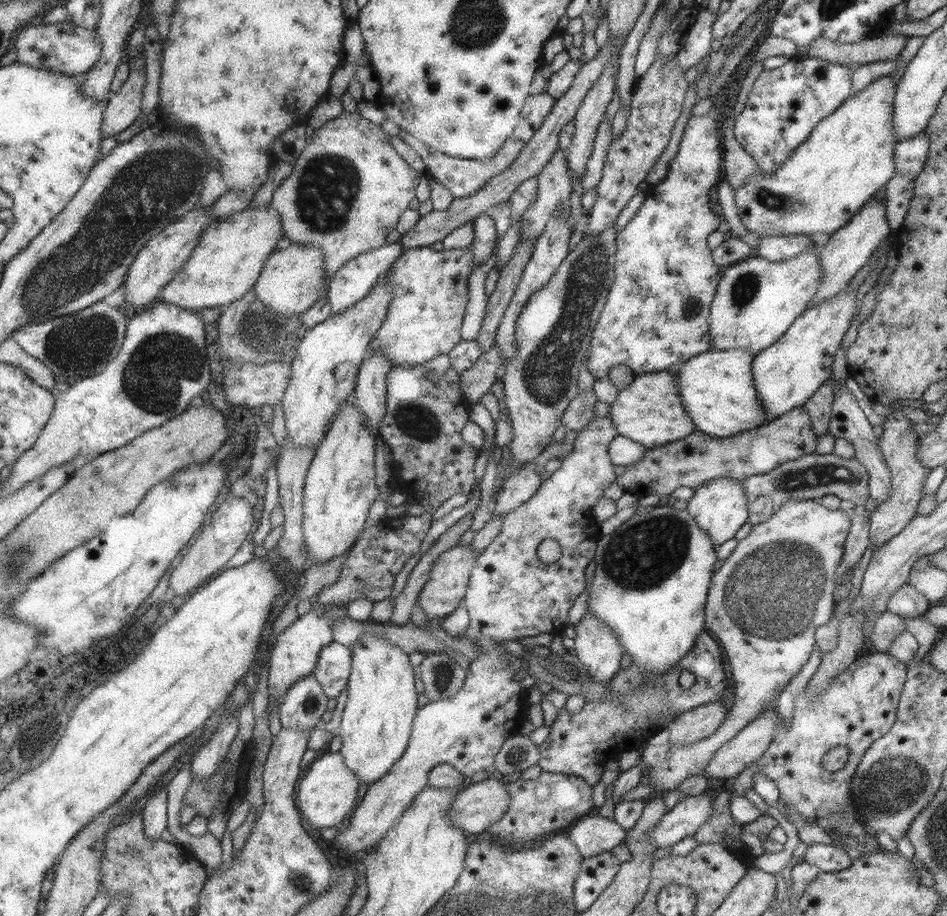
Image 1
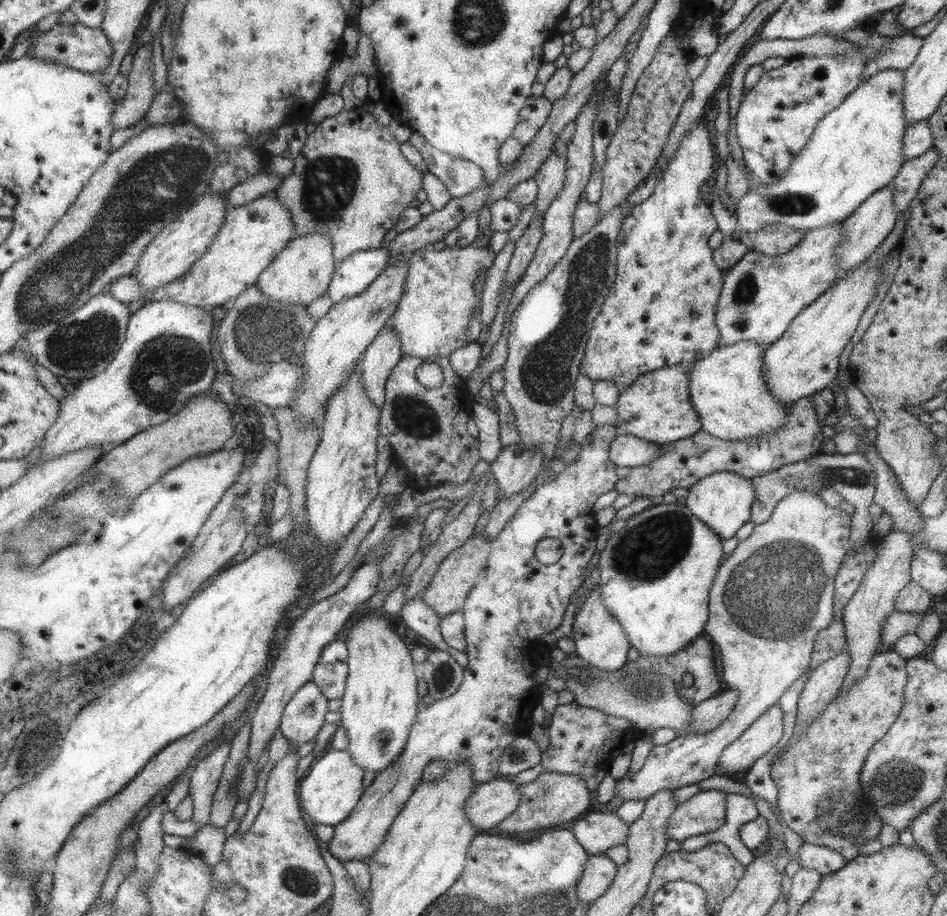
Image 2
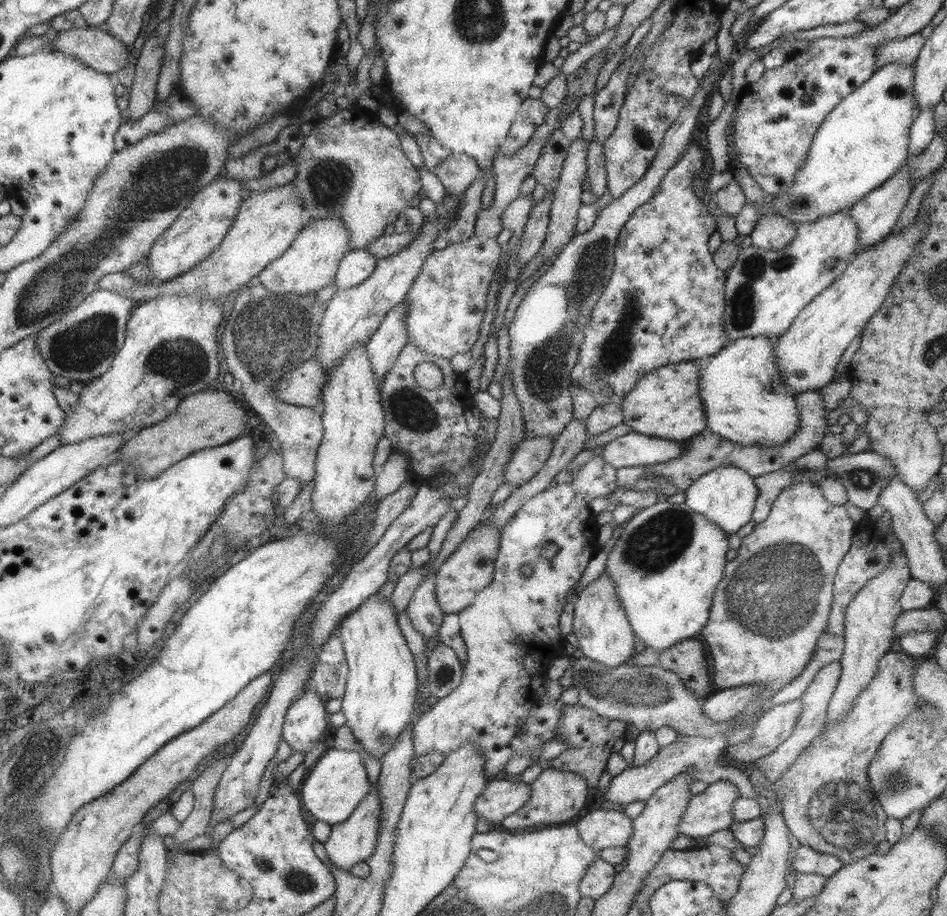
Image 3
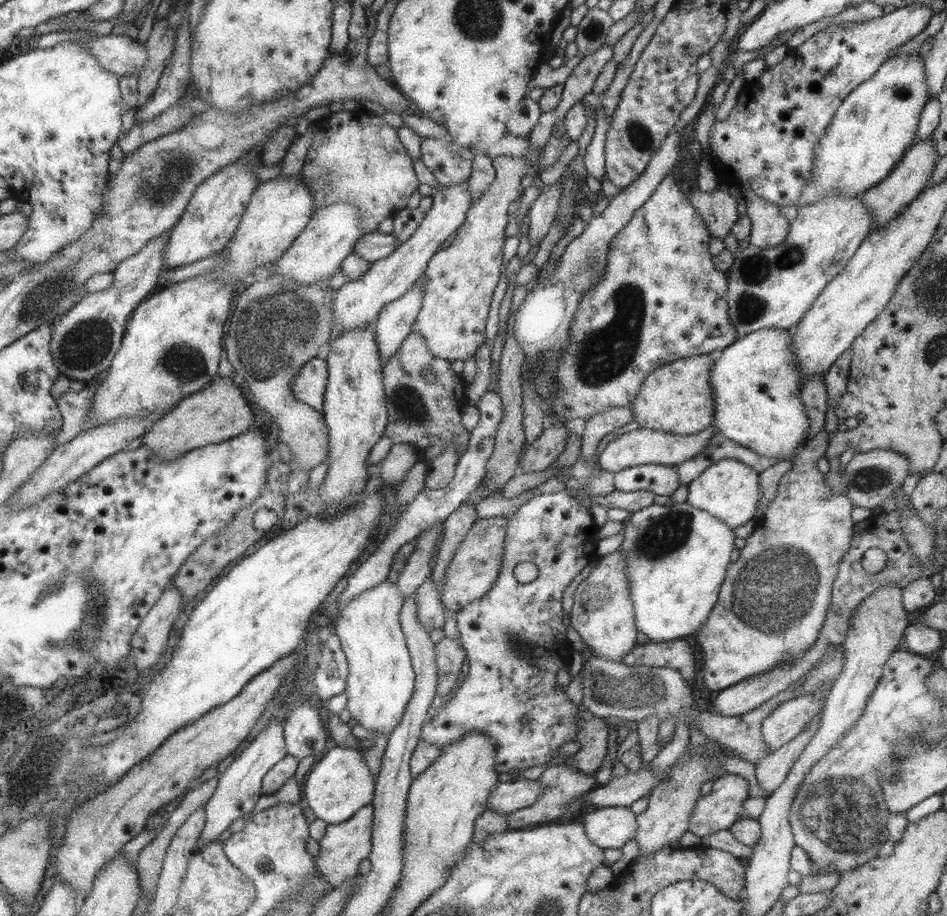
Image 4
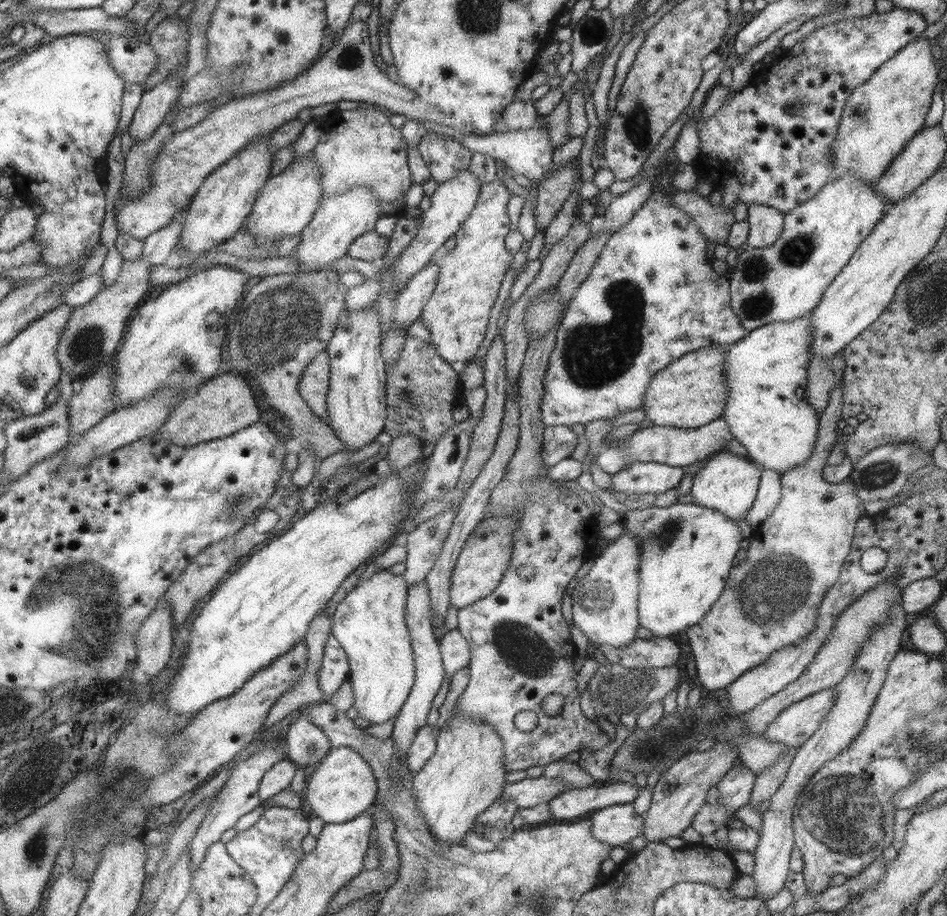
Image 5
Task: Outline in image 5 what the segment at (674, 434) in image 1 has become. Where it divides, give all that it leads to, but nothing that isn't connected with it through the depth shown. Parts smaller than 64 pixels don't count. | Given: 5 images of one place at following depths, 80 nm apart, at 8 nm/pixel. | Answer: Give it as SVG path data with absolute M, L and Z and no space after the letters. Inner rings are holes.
M728 345L708 346L685 353L659 370L643 394L641 409L655 426L694 429L722 416L727 394L724 373Z

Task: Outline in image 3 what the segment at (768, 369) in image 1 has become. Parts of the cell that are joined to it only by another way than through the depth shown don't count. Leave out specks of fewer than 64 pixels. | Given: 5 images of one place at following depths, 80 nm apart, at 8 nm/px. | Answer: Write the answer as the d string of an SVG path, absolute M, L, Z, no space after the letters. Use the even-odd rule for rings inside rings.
M917 219L898 234L888 234L879 242L854 253L839 279L825 287L801 310L788 329L777 337L775 359L779 374L794 394L819 389L832 380L836 364L864 324L881 308L912 250L924 235L925 227Z

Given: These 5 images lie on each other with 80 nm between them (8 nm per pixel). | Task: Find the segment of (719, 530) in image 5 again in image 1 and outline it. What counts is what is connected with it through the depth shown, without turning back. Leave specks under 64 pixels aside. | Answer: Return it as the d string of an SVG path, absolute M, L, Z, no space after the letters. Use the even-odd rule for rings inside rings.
M651 506L646 510L637 510L632 516L625 520L617 529L607 535L601 535L596 541L594 548L593 562L595 564L593 572L593 580L588 592L587 614L591 614L593 618L601 620L605 626L609 626L609 630L616 634L618 641L621 643L625 654L631 656L632 663L639 670L640 677L651 678L664 672L672 667L677 661L681 660L687 652L691 650L696 636L704 631L704 609L706 603L707 592L709 589L710 579L713 571L713 564L718 560L715 552L715 546L711 544L709 535L701 530L693 517L686 509L679 510L674 506Z

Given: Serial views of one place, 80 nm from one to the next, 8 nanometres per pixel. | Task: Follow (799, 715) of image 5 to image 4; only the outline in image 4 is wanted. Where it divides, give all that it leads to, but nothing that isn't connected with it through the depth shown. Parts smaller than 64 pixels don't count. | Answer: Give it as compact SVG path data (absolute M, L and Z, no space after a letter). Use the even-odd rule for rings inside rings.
M802 695L775 706L760 724L762 741L767 745L768 752L787 744L806 728L816 712L824 709L823 700Z

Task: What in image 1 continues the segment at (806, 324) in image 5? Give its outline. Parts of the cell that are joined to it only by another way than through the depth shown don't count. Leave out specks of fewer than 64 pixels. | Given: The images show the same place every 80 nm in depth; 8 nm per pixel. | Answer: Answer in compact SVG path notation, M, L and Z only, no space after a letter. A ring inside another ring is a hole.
M710 348L686 360L682 366L675 368L673 373L676 374L678 380L681 404L697 430L709 436L725 438L764 424L764 414L766 412L762 409L762 402L751 372L753 358L754 356L749 350L717 350Z

